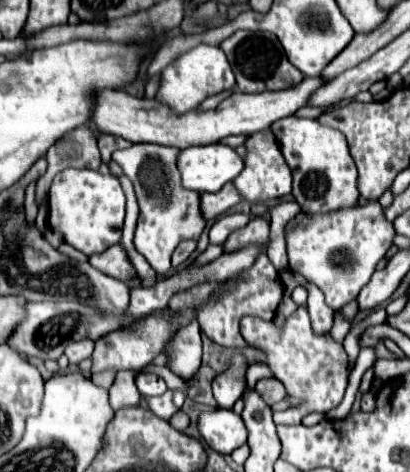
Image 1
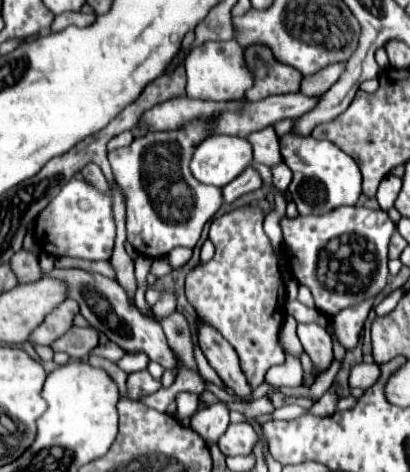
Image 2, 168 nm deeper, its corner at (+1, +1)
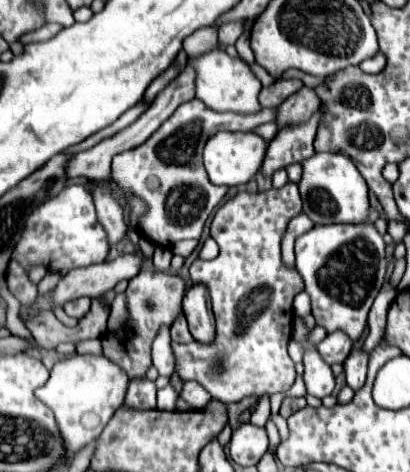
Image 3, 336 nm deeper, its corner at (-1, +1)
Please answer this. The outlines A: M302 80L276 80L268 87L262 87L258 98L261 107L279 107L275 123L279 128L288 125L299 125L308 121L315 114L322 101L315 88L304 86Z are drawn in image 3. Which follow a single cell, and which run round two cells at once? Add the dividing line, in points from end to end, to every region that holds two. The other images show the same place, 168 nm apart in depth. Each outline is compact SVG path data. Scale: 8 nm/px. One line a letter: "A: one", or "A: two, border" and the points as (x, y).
A: two, border (303, 86), (292, 93), (279, 107)

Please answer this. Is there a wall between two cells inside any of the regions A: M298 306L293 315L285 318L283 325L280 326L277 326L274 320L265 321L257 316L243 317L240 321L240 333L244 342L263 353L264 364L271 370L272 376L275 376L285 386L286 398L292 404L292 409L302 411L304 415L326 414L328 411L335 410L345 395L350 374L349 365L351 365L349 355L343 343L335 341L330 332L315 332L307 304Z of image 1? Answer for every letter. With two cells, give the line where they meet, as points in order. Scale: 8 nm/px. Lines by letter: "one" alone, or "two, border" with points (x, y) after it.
A: one

